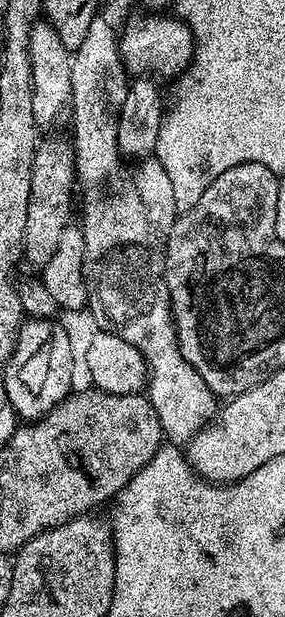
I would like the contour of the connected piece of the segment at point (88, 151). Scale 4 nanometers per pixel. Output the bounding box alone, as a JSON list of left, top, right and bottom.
[71,17,219,445]

